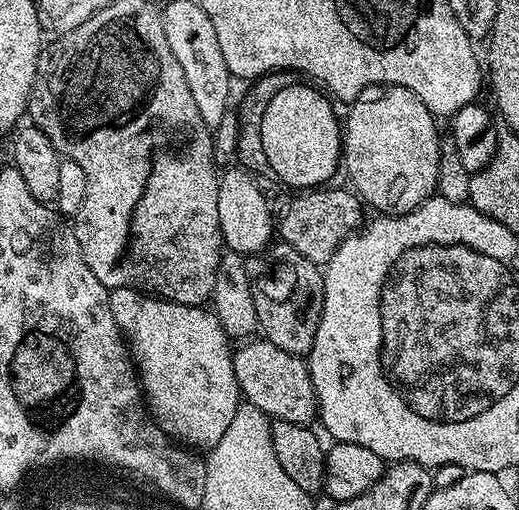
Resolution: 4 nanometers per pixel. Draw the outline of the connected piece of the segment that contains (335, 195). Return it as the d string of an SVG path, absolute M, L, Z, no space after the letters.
M313 188L301 192L297 199L285 210L279 222L279 238L286 246L295 248L299 256L307 260L324 264L335 256L335 252L362 225L361 210L363 203L352 189L329 190L330 188Z

